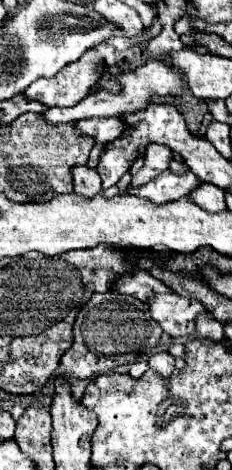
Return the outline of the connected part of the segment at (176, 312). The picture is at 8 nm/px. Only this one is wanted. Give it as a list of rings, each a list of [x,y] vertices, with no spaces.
[[[176,292],[150,296],[146,306],[154,322],[160,324],[160,328],[172,338],[192,336],[196,332],[196,316],[206,312],[198,300],[180,296]]]

